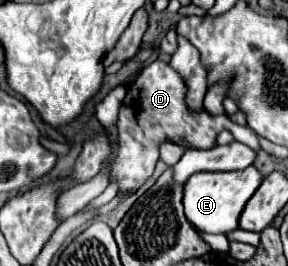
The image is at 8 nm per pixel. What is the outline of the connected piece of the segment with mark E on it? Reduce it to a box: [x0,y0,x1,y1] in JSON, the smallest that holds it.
[184,166,262,234]

